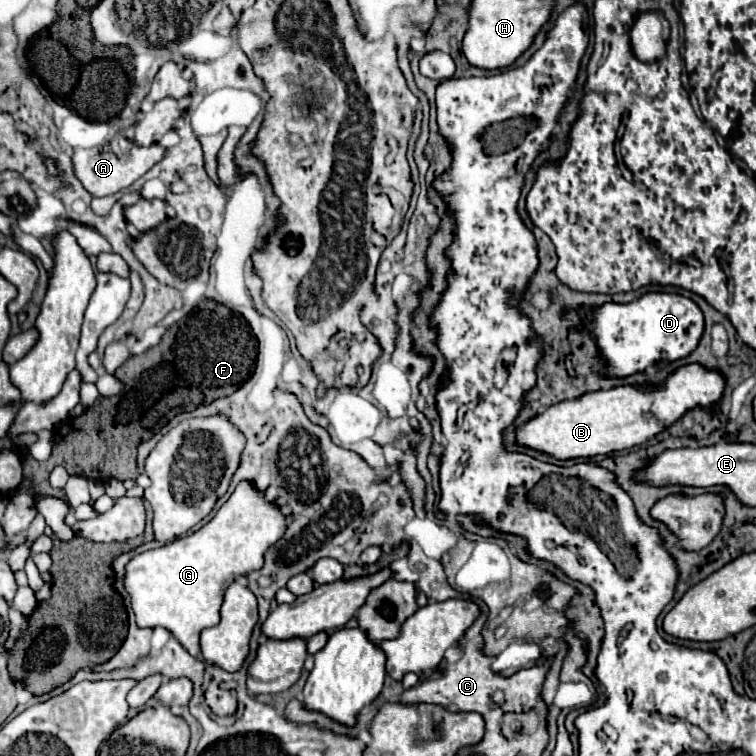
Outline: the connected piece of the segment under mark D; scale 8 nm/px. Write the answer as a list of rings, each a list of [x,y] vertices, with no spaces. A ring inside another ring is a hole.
[[[646,292],[638,300],[628,304],[604,302],[602,306],[590,308],[580,306],[580,324],[572,326],[576,332],[586,330],[594,336],[600,358],[606,360],[604,376],[626,378],[636,372],[644,372],[648,366],[658,362],[676,362],[692,354],[704,332],[702,310],[680,294]]]

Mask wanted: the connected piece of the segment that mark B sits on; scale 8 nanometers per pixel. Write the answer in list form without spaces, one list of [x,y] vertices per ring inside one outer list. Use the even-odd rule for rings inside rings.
[[[688,364],[668,376],[662,388],[648,386],[640,390],[634,386],[618,386],[554,404],[516,428],[516,444],[538,450],[556,460],[604,456],[644,444],[694,406],[712,408],[722,392],[724,376],[720,372],[704,370],[700,364]]]

